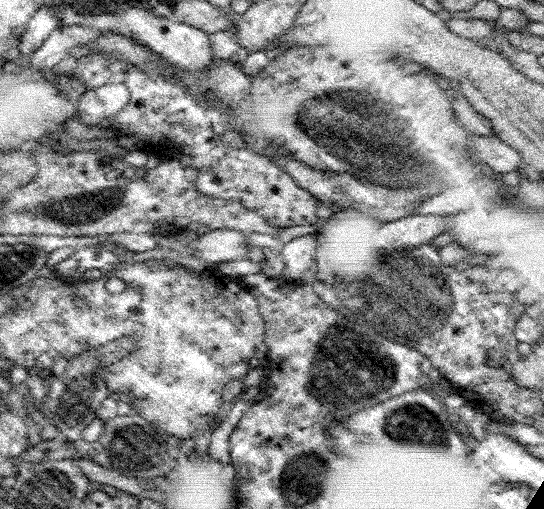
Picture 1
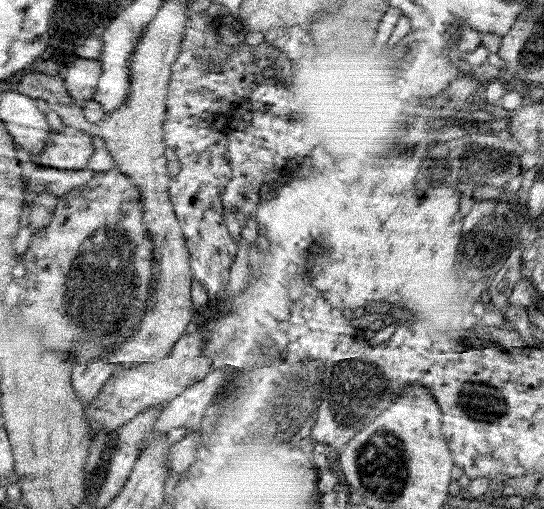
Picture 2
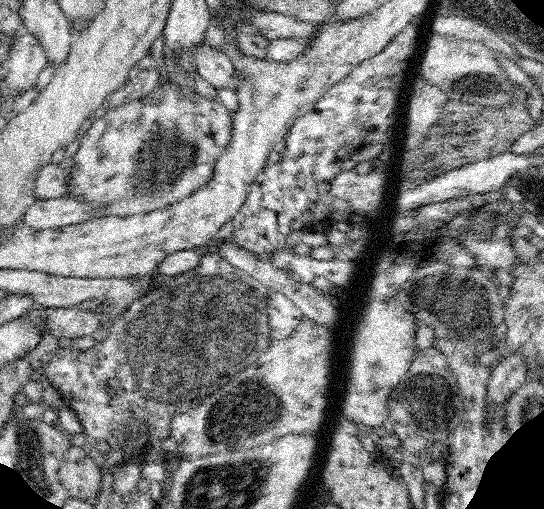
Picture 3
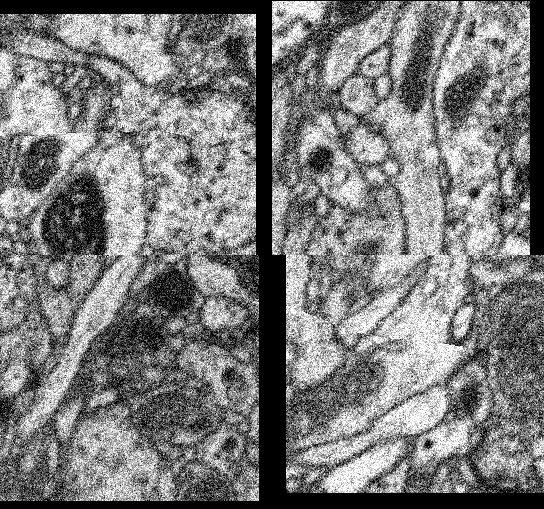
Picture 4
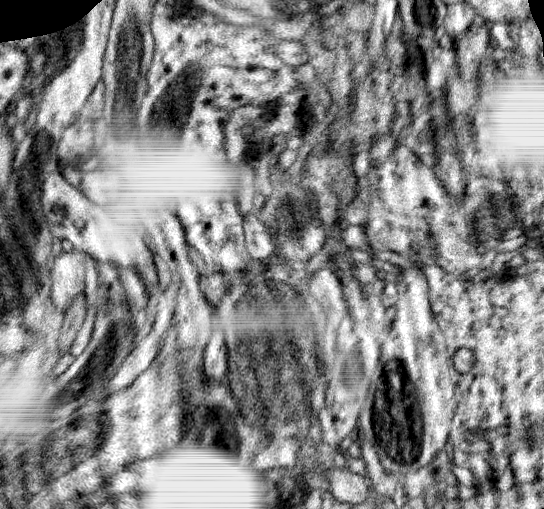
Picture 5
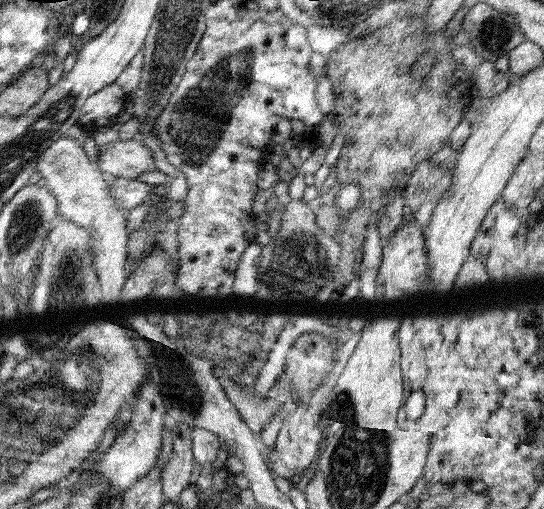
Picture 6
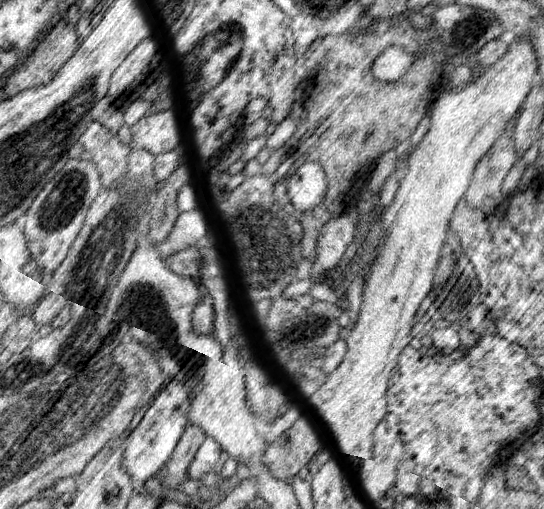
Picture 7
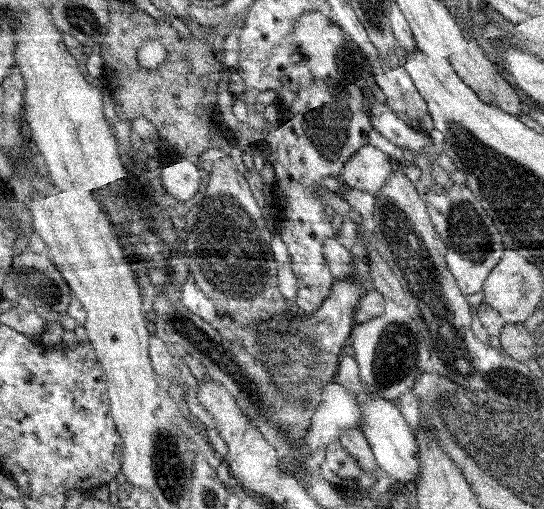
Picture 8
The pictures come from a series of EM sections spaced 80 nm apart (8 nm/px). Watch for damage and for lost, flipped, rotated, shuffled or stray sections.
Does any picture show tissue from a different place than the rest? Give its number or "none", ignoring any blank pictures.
none

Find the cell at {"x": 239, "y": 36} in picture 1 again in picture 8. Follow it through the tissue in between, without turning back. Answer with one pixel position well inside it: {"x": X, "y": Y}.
{"x": 369, "y": 170}

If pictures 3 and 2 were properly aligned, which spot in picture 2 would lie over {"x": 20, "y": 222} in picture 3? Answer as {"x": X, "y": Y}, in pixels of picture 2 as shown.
{"x": 77, "y": 389}

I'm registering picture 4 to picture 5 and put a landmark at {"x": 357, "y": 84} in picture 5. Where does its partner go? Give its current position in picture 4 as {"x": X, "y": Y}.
{"x": 79, "y": 338}

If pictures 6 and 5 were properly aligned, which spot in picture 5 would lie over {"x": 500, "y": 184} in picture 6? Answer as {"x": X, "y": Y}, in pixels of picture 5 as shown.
{"x": 476, "y": 117}

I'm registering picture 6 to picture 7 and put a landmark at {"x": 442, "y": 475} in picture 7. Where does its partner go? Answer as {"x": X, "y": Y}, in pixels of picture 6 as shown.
{"x": 497, "y": 467}

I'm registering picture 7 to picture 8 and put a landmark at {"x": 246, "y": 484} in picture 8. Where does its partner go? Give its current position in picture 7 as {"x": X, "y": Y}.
{"x": 288, "y": 478}

